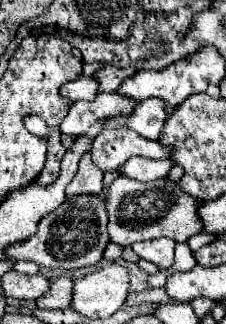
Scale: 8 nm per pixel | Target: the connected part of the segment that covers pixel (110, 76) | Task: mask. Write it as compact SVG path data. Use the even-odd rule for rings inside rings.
M104 65L100 71L96 71L96 73L92 75L92 79L98 81L98 93L102 93L102 91L112 93L112 91L116 91L116 89L120 87L120 83L122 83L126 77L130 77L130 75L134 75L134 73L136 73L134 67L120 69L120 67L114 67L114 65Z

